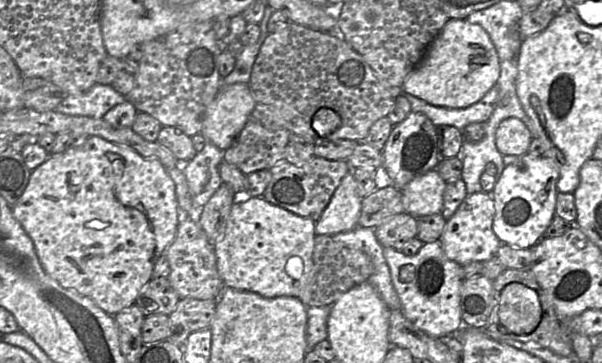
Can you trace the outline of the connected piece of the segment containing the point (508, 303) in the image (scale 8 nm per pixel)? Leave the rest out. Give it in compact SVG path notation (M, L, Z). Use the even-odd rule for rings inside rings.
M518 282L504 287L499 301L499 319L503 327L516 335L527 335L541 321L542 308L535 290Z

